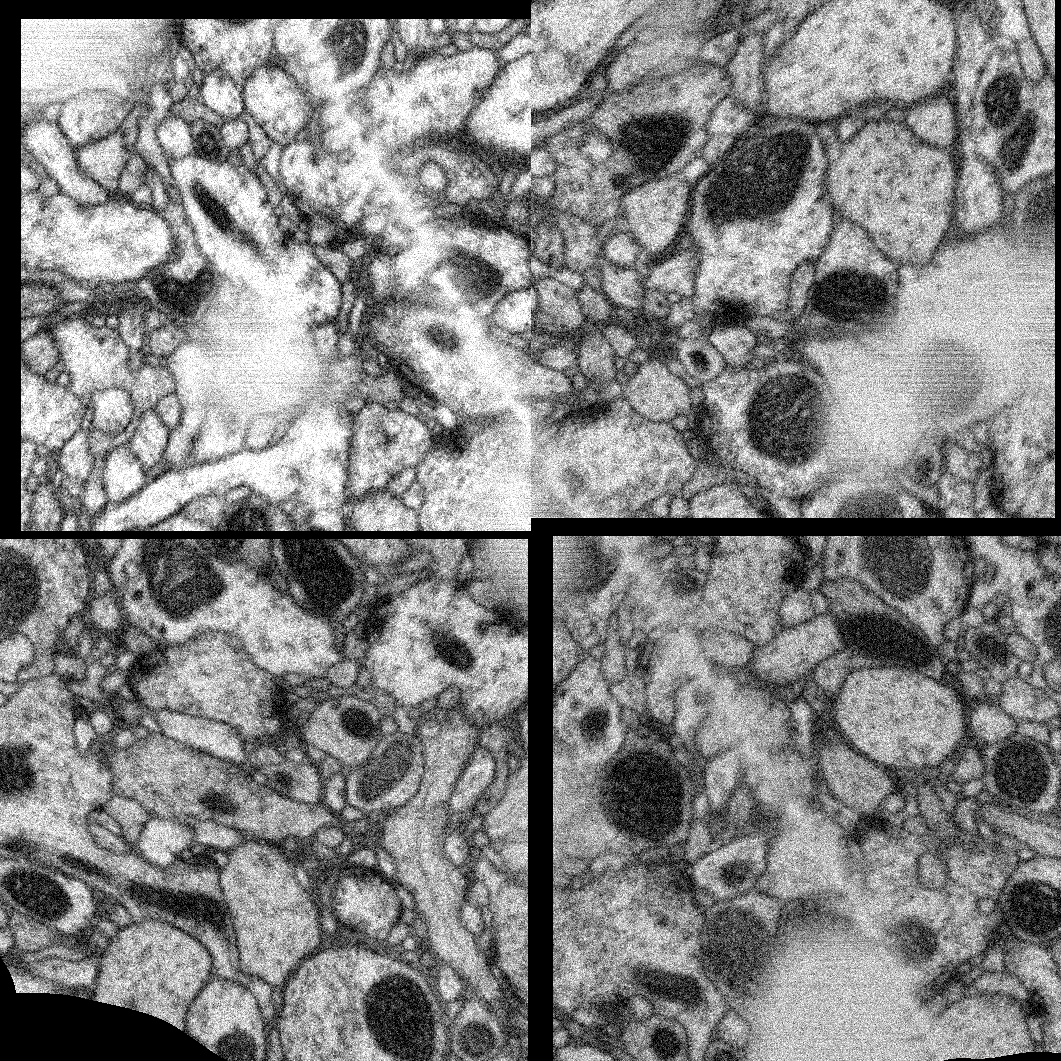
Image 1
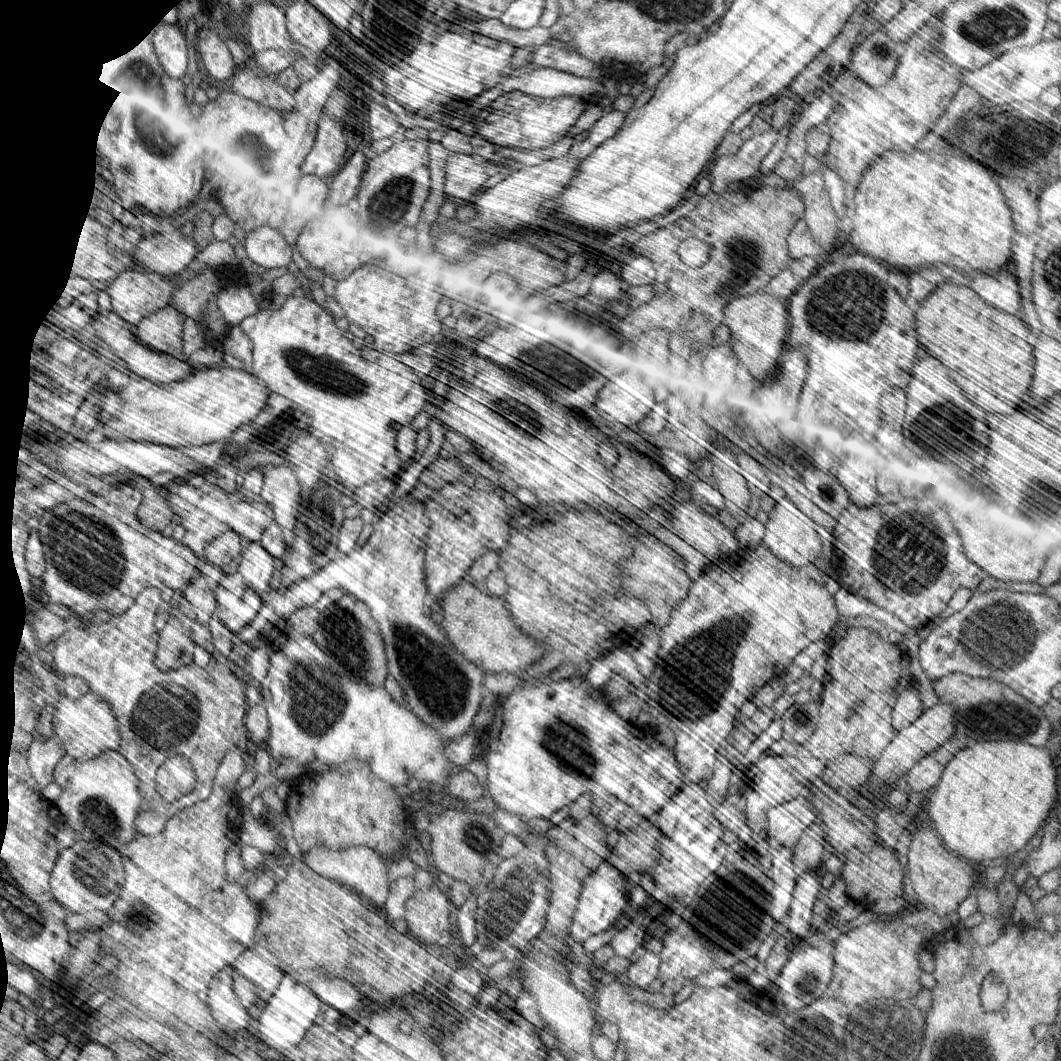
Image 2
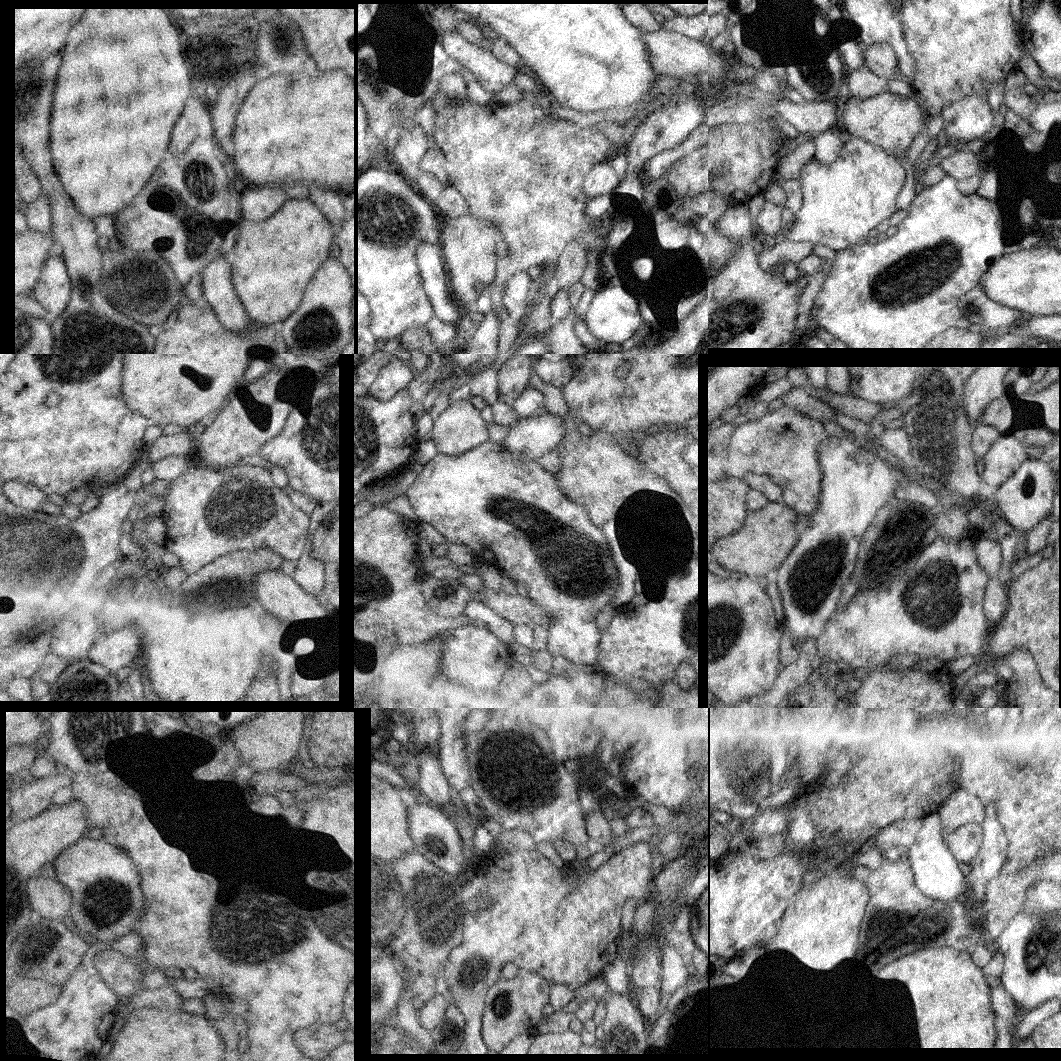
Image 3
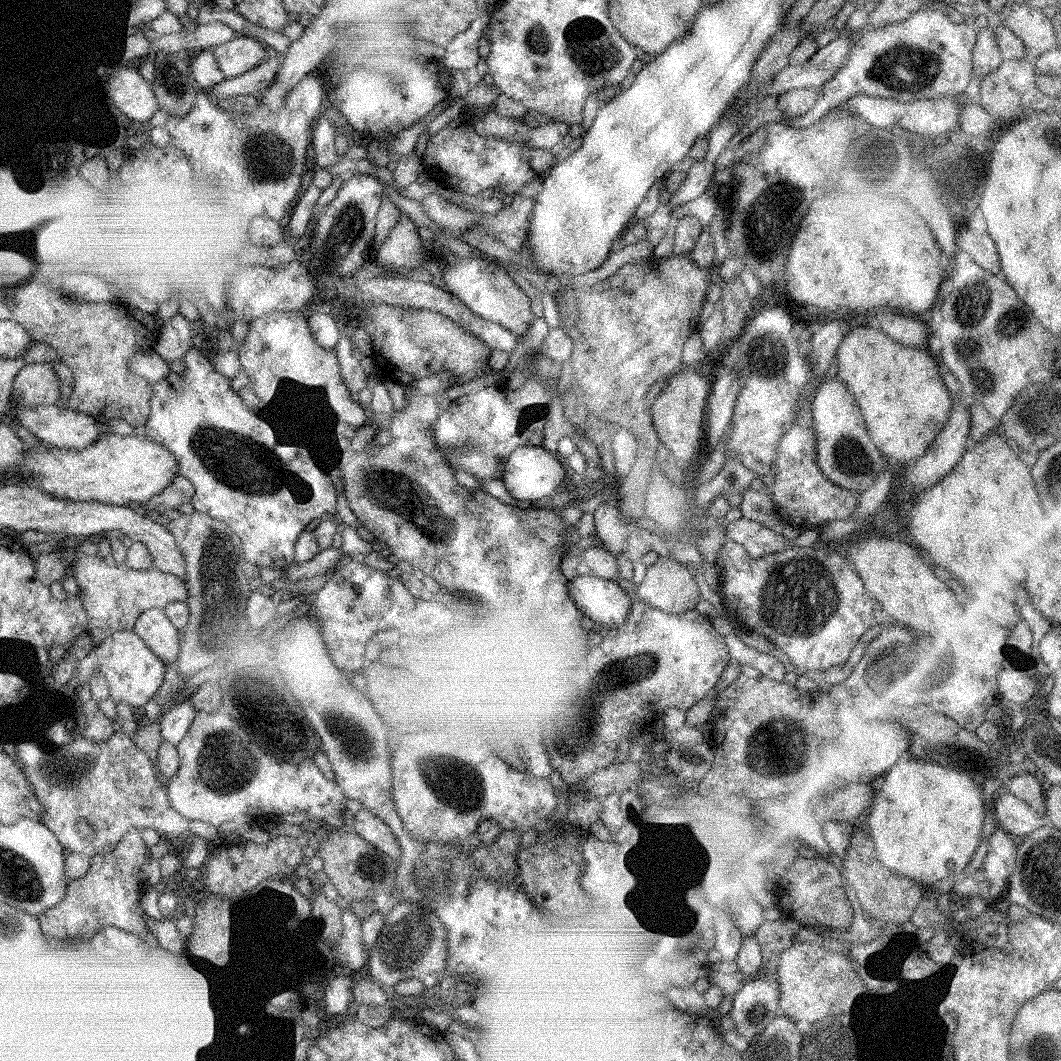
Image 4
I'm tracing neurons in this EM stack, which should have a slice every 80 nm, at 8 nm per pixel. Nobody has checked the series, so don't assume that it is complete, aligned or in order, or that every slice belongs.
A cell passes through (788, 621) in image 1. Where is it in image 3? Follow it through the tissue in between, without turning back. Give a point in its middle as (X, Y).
(309, 574)

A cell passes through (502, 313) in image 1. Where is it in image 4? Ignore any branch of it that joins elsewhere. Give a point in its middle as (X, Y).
(530, 474)

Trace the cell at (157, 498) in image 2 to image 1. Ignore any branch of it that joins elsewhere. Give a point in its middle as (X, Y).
(40, 352)

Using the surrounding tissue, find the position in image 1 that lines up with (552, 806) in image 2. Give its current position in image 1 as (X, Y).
(424, 692)

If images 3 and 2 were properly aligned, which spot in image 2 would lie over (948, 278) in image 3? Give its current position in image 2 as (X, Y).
(303, 387)

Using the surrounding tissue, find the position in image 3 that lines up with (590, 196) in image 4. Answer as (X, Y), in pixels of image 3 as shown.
(569, 31)

